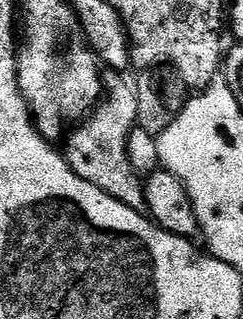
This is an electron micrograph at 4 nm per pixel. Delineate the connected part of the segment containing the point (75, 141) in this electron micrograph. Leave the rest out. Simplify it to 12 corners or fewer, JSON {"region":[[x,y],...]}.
{"region":[[103,79],[100,103],[68,132],[65,159],[83,181],[146,210],[127,141],[137,89]]}

